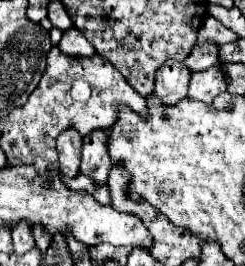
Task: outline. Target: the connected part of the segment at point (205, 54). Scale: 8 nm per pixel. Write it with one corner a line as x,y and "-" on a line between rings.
201,42
187,56
185,64
191,72
199,72
219,62
219,44
217,42

